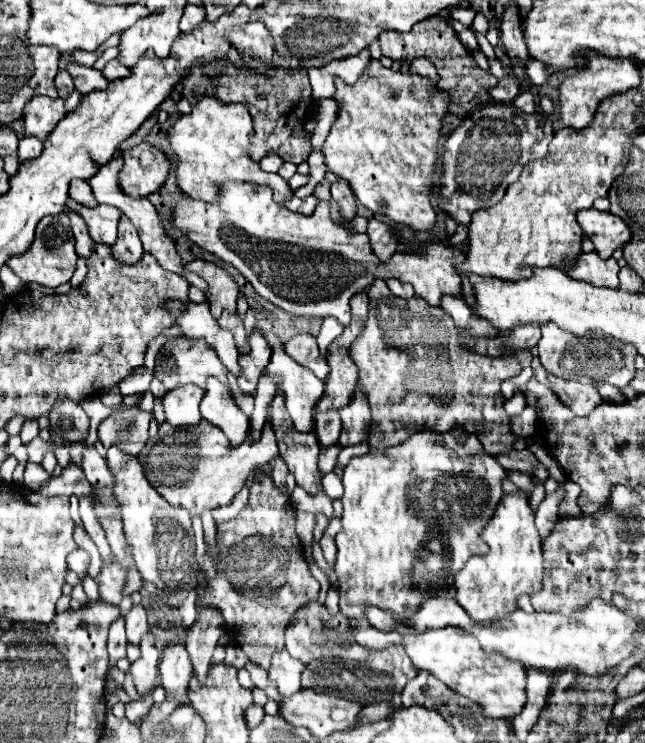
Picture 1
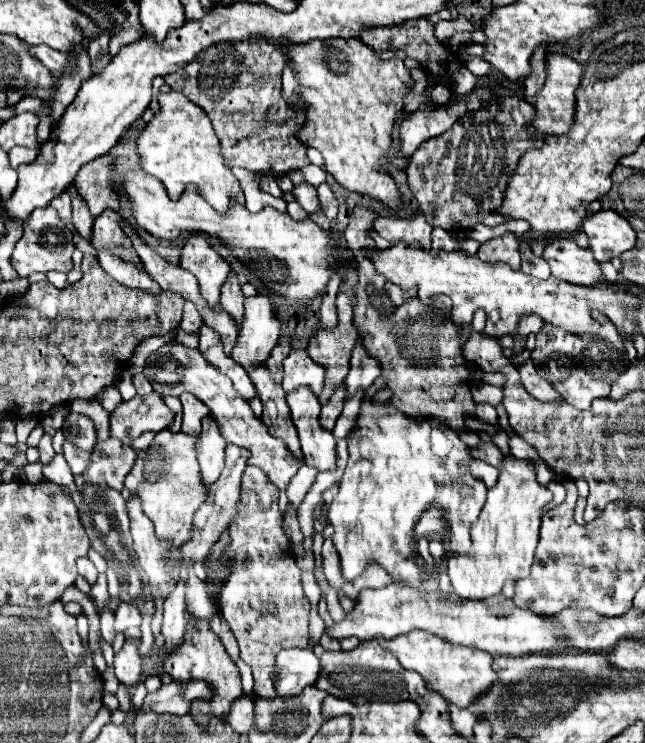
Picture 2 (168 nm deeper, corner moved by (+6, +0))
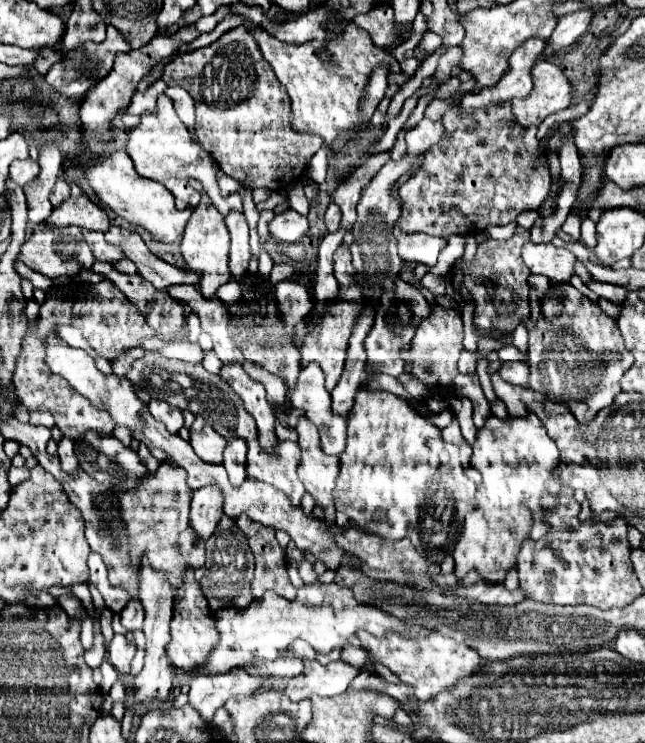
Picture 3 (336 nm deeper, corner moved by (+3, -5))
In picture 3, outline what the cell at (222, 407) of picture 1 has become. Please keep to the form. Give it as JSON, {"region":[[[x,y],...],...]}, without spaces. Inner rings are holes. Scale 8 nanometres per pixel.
{"region":[[[218,485],[202,487],[194,491],[192,509],[190,509],[190,525],[202,539],[208,539],[214,533],[220,517],[224,515],[222,505],[224,505],[224,497]]]}

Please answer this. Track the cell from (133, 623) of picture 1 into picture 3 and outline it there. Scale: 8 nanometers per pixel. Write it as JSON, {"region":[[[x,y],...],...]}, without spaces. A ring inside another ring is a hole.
{"region":[[[130,601],[122,611],[120,611],[120,623],[128,629],[128,631],[136,631],[140,629],[144,621],[144,611],[142,611],[142,605],[138,601]]]}

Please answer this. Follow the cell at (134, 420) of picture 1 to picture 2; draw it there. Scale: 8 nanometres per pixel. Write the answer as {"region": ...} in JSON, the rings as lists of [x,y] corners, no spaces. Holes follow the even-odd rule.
{"region":[[[157,392],[135,396],[129,402],[121,402],[111,412],[111,436],[125,446],[131,446],[131,442],[143,432],[161,432],[169,428],[173,416],[175,414]]]}

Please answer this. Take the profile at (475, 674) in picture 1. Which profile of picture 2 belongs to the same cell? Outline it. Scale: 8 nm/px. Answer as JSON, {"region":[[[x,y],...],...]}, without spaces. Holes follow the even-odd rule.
{"region":[[[411,630],[407,634],[399,634],[391,640],[377,640],[377,642],[385,650],[389,650],[405,670],[415,670],[417,674],[421,674],[421,678],[427,684],[427,690],[441,694],[447,702],[451,702],[459,708],[467,708],[471,704],[473,696],[487,692],[497,678],[497,674],[491,668],[491,664],[493,664],[491,654],[487,654],[479,648],[457,646],[447,640],[439,640],[437,636],[431,636],[429,632]]]}

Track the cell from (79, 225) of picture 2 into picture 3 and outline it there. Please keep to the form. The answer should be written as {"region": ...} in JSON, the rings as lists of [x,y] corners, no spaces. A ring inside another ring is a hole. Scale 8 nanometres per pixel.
{"region":[[[82,229],[82,235],[84,235],[84,239],[88,241],[88,245],[90,245],[94,257],[96,257],[98,261],[116,263],[116,261],[124,259],[124,253],[122,253],[122,251],[114,249],[112,245],[108,245],[108,243],[104,241],[104,233],[90,233],[90,231]]]}

